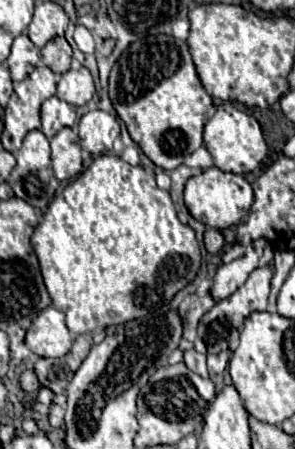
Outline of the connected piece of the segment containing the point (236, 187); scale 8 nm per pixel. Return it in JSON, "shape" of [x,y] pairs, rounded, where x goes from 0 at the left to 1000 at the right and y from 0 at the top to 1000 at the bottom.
{"shape":[[[712,372],[678,390],[637,399],[624,421],[624,452],[658,488],[685,492],[698,506],[725,506],[753,514],[786,501],[807,501],[841,479],[847,457],[861,452],[861,425],[820,390],[793,390],[746,381],[739,372]]]}

